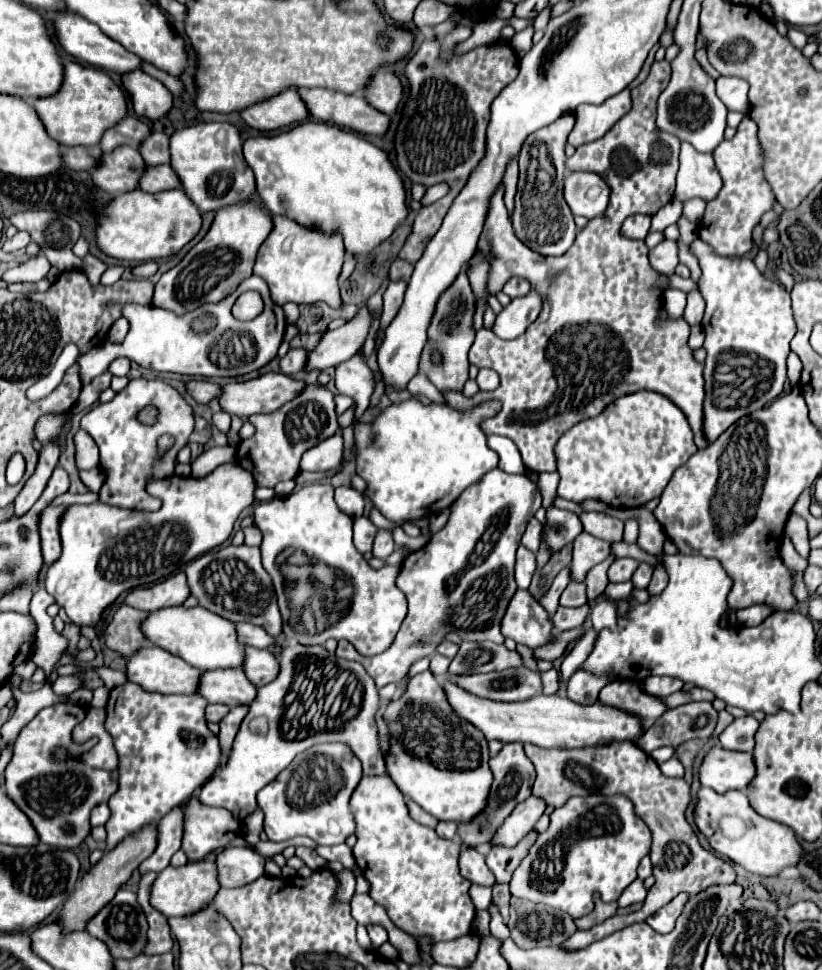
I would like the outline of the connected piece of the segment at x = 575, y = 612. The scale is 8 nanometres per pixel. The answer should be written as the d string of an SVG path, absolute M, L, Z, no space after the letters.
M560 606L556 610L556 614L552 616L552 622L560 632L566 632L566 630L580 628L584 624L586 616L588 616L588 606L580 606L580 608L562 608Z

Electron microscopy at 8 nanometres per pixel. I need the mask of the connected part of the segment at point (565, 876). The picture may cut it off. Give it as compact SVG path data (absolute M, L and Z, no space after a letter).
M574 796L564 806L556 808L550 814L550 826L546 832L538 834L532 850L528 850L526 858L514 870L510 880L510 894L518 898L526 898L530 902L540 902L558 910L568 912L572 918L586 916L594 910L594 894L600 896L602 902L618 900L628 884L636 880L636 870L640 860L650 852L650 830L648 826L636 818L632 810L632 802L624 796Z

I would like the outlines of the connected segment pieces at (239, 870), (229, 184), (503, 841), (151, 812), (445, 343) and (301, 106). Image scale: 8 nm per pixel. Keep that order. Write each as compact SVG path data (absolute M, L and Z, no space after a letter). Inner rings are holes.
M228 846L218 854L216 864L220 870L220 884L224 888L244 886L264 874L264 856L248 846Z
M208 122L176 130L170 138L170 154L170 166L180 176L184 192L196 202L200 212L220 210L222 206L254 196L254 174L244 162L242 138L232 124ZM216 134L222 134L222 140L218 140Z
M530 796L528 800L520 802L512 814L504 820L504 824L494 832L492 840L490 840L490 848L494 846L506 846L506 848L514 848L530 830L534 830L538 818L544 814L544 802L540 802L540 798Z
M132 682L116 686L108 700L106 730L116 742L120 756L118 792L110 798L110 820L106 822L106 850L110 852L126 836L148 824L156 824L190 794L204 786L222 766L222 748L216 734L206 726L206 699L198 694L148 692Z
M464 272L456 278L454 286L448 288L436 306L436 314L428 328L428 346L424 350L424 358L420 360L422 370L426 372L428 380L440 390L440 392L460 392L464 388L464 382L468 380L468 350L474 342L472 334L472 310L474 310L474 294L470 288L468 278L464 278ZM430 350L438 350L442 354L442 364L434 366L430 362Z
M286 90L284 94L280 94L280 98L270 98L270 102L252 106L252 110L242 110L240 114L248 126L260 132L292 128L310 118L308 106L296 90Z

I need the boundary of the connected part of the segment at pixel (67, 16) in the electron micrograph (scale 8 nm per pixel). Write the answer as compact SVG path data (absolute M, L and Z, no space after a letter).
M60 12L56 14L54 18L56 22L56 34L58 34L58 40L62 44L62 48L72 54L76 60L88 64L88 66L94 66L94 68L102 68L102 70L112 70L120 76L124 74L130 74L134 70L142 70L142 58L128 52L124 46L120 46L116 40L108 38L96 24L88 22L86 18L80 18L78 14L72 14L72 12Z

